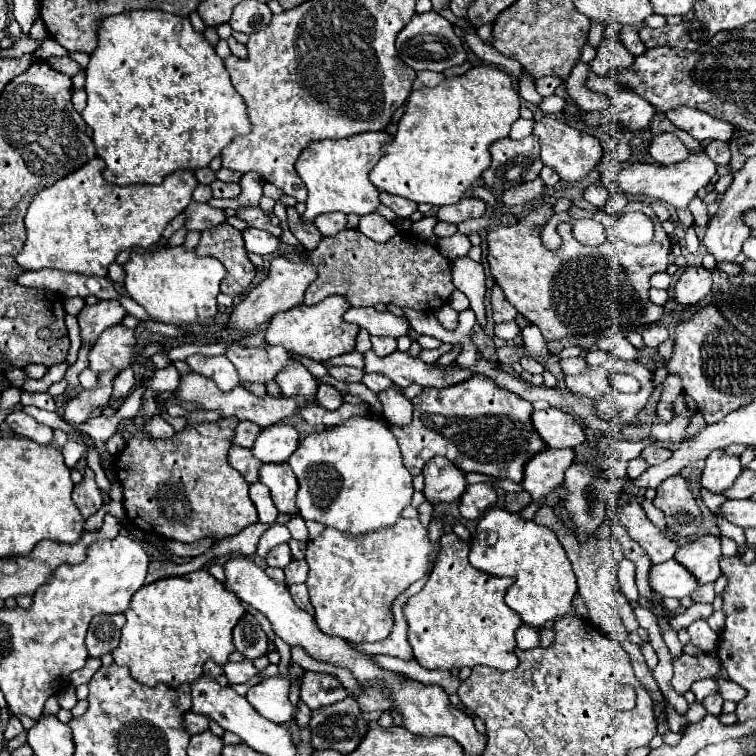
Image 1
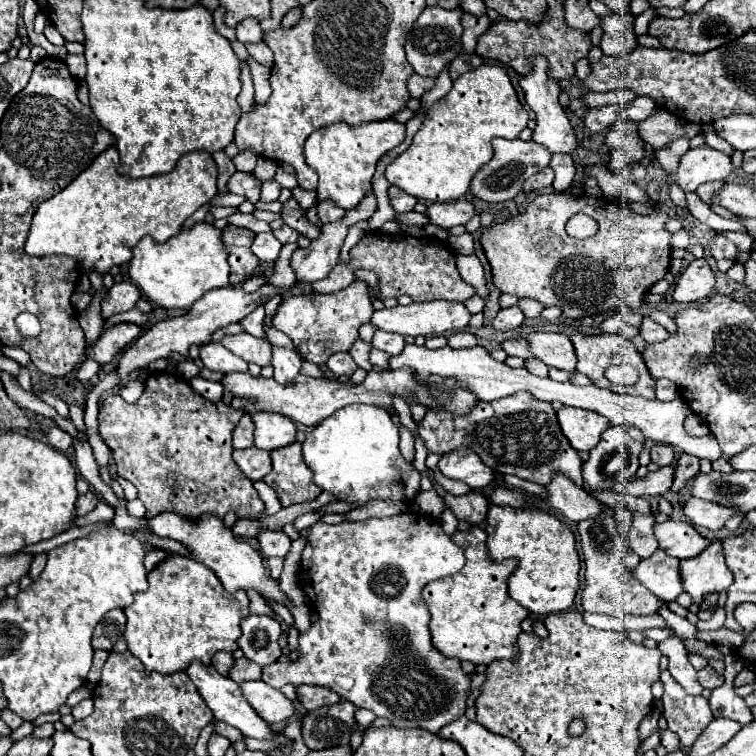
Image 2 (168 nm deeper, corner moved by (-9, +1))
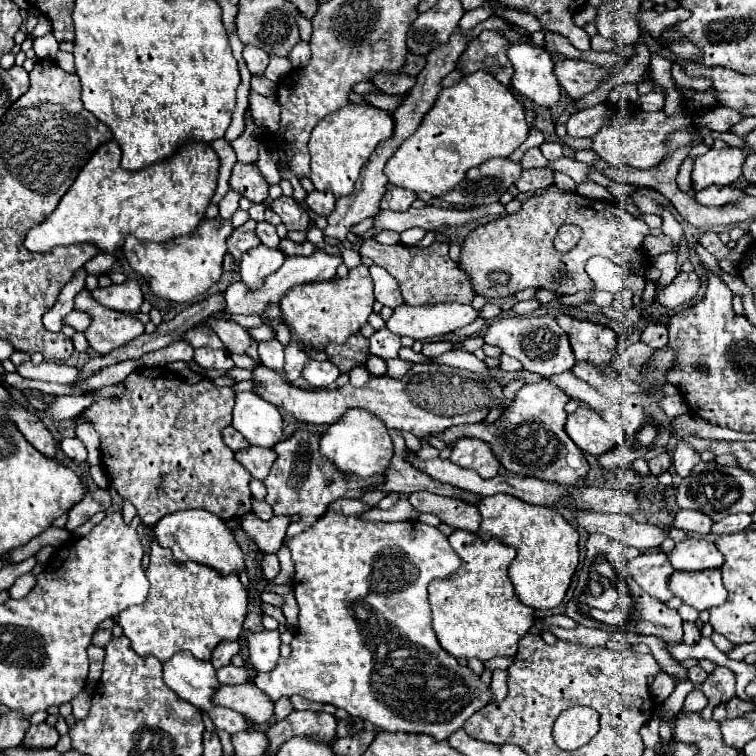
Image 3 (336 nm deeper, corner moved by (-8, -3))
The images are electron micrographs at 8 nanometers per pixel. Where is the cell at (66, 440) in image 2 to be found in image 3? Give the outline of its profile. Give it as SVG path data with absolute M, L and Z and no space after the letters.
M62 439L60 449L74 461L86 461L86 447L80 439Z

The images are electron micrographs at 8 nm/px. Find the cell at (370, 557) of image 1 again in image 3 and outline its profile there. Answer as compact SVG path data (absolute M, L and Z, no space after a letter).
M324 513L308 531L286 543L296 565L294 593L300 607L300 625L290 643L292 655L280 659L270 673L258 673L254 683L272 701L282 695L302 695L310 701L332 703L350 715L374 723L382 731L426 733L436 741L448 739L468 717L482 709L492 691L470 667L462 667L440 649L432 631L426 585L438 577L450 577L462 565L458 553L438 527L426 523L372 523L360 517Z

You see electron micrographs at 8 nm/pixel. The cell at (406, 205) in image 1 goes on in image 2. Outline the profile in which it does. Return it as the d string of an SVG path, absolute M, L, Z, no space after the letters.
M393 185L389 187L387 193L389 193L389 203L391 203L391 207L393 207L397 213L413 211L413 207L415 207L415 203L417 203L417 199L415 199L413 195L409 195L409 193L393 187Z

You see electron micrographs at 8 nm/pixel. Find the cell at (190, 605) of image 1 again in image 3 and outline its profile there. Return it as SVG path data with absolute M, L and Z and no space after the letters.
M150 531L148 537L148 597L142 605L124 609L118 615L118 625L124 629L124 635L140 657L156 657L160 663L166 663L178 651L190 651L196 659L210 661L216 645L240 639L248 615L248 593L236 575L220 577L220 573L214 573L214 569L208 569L206 565L190 561L176 563L172 551L158 543L154 531Z

